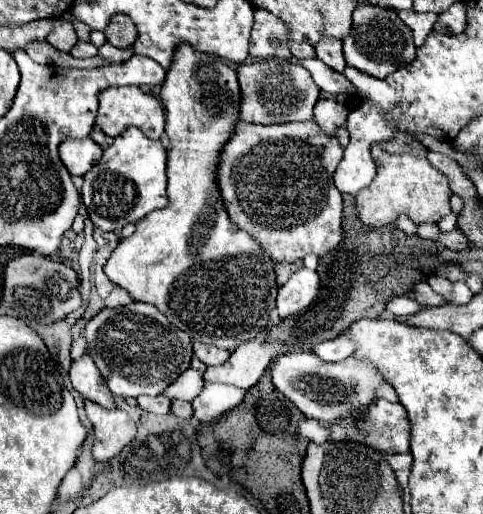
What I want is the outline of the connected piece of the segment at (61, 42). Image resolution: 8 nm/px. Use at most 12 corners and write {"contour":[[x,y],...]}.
{"contour":[[51,33],[47,41],[59,51],[71,51],[75,33]]}

